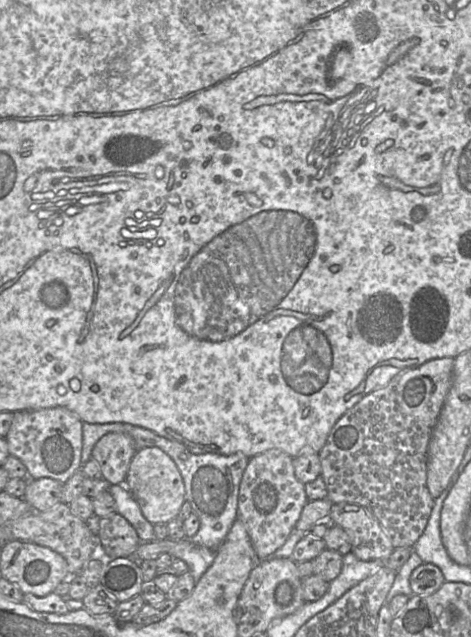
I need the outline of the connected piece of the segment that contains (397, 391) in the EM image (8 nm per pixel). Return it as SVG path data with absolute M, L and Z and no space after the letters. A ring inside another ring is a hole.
M442 358L426 362L419 367L402 371L385 387L368 394L353 407L347 410L333 425L325 444L318 452L321 463L320 476L322 477L328 492L326 498L331 500L333 503L355 503L366 508L379 521L381 527L385 530L391 540L394 548L413 548L416 541L422 535L434 506L435 498L432 497L427 487L427 452L433 429L437 423L440 412L452 385L453 368L454 358Z

